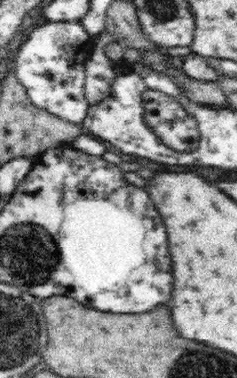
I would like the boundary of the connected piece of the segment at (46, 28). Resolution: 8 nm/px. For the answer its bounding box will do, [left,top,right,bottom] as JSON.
[16,20,100,123]

